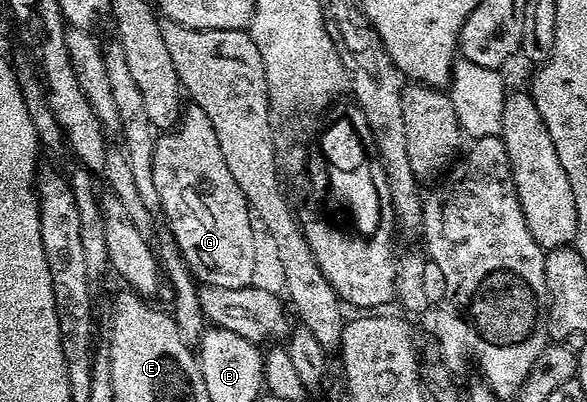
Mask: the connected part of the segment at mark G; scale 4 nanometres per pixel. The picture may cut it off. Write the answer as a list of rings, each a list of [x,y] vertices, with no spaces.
[[[194,103],[188,104],[188,109],[186,106],[180,112],[178,129],[179,133],[160,132],[153,147],[153,184],[157,186],[157,195],[161,195],[159,208],[162,216],[167,216],[166,228],[174,240],[175,248],[183,256],[196,282],[234,289],[252,284],[256,280],[254,278],[256,226],[253,224],[253,210],[247,204],[241,187],[237,187],[237,182],[233,180],[229,167],[225,167],[225,155],[221,155],[217,131],[213,131],[213,123],[209,123],[205,111],[201,111],[201,107]]]

